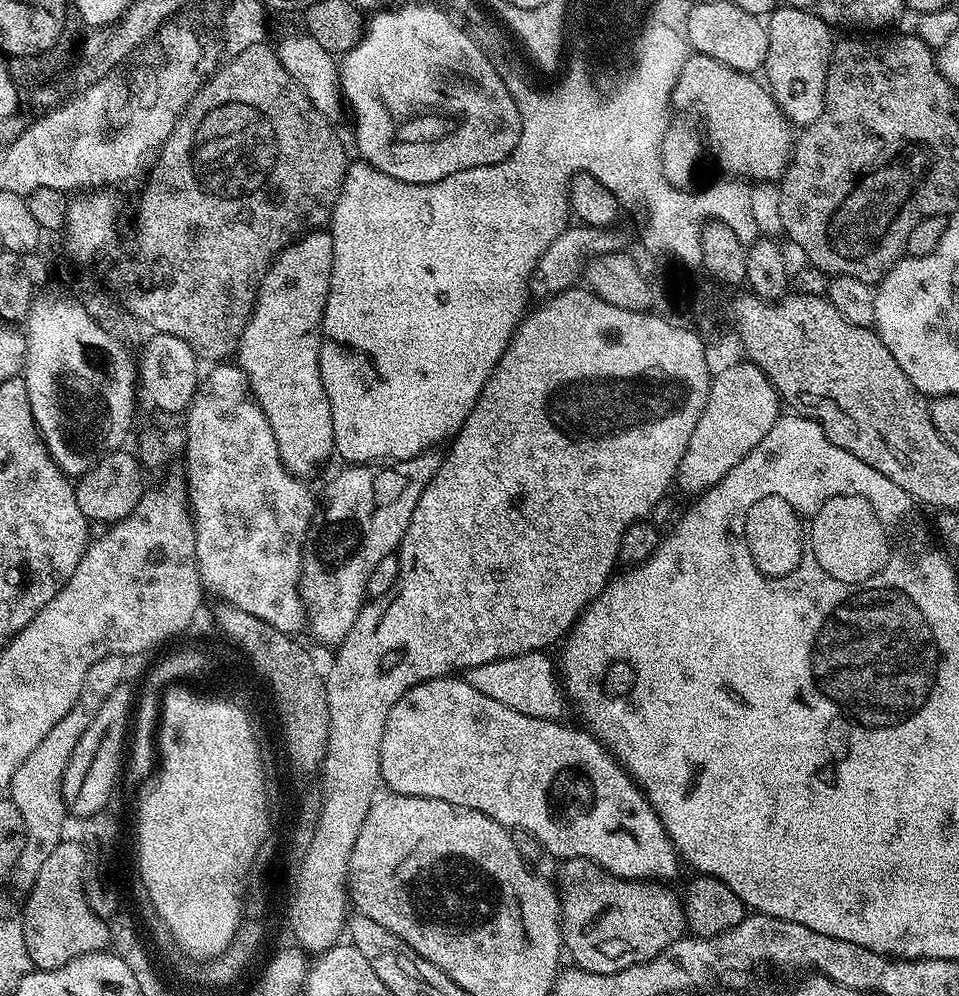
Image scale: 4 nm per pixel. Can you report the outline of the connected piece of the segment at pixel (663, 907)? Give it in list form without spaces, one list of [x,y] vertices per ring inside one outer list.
[[[565,860],[559,867],[560,880],[558,879],[558,891],[560,893],[560,911],[562,913],[563,947],[566,949],[567,955],[572,955],[571,963],[575,967],[583,968],[585,972],[593,972],[594,974],[614,974],[618,970],[626,970],[635,964],[644,964],[650,958],[662,954],[662,950],[666,950],[666,946],[670,946],[674,941],[681,939],[685,935],[686,921],[684,918],[684,905],[681,897],[676,897],[668,889],[671,887],[665,886],[660,882],[623,880],[588,860]]]

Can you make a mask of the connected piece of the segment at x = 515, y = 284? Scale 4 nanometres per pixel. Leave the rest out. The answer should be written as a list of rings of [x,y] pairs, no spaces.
[[[503,160],[500,164],[487,164],[477,168],[467,168],[458,174],[450,174],[450,178],[442,178],[433,184],[411,184],[402,182],[398,178],[390,178],[390,174],[382,174],[374,166],[363,162],[352,162],[348,165],[348,172],[344,175],[344,185],[336,199],[336,205],[332,211],[330,221],[330,231],[334,242],[334,266],[332,267],[332,277],[330,278],[330,294],[326,298],[324,307],[324,323],[322,325],[322,339],[320,341],[320,377],[322,386],[326,390],[326,398],[330,398],[330,414],[334,422],[334,442],[336,443],[334,452],[341,456],[344,462],[351,462],[353,465],[366,464],[369,462],[388,462],[398,460],[409,460],[411,456],[416,456],[419,452],[431,449],[440,439],[444,432],[455,433],[464,419],[470,414],[470,410],[475,406],[476,400],[480,397],[480,392],[484,388],[484,383],[490,378],[490,374],[496,368],[496,363],[502,358],[502,354],[512,341],[512,335],[526,315],[524,299],[525,277],[528,276],[529,268],[532,268],[533,257],[542,258],[543,252],[552,243],[554,238],[558,238],[565,228],[569,227],[570,209],[569,200],[565,196],[560,196],[560,192],[544,192],[548,184],[540,184],[540,180],[524,180],[524,164],[520,160]]]

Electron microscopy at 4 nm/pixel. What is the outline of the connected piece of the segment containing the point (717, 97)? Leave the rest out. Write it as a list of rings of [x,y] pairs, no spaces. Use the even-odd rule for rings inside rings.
[[[689,54],[682,66],[682,74],[678,74],[678,82],[674,82],[672,104],[680,108],[693,108],[700,115],[700,120],[704,123],[702,136],[706,141],[707,151],[712,151],[721,173],[743,178],[748,182],[776,182],[783,177],[788,169],[788,161],[792,158],[794,128],[784,111],[777,106],[771,91],[756,79],[755,75],[734,70],[709,56]]]

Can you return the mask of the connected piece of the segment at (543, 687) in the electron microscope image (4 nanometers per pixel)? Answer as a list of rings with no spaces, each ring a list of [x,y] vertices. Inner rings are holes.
[[[547,651],[527,652],[521,656],[502,658],[494,662],[486,662],[482,666],[474,666],[463,673],[462,679],[474,690],[481,691],[494,702],[502,702],[514,710],[539,720],[559,721],[566,705],[566,693],[558,679],[558,668],[548,657]]]

